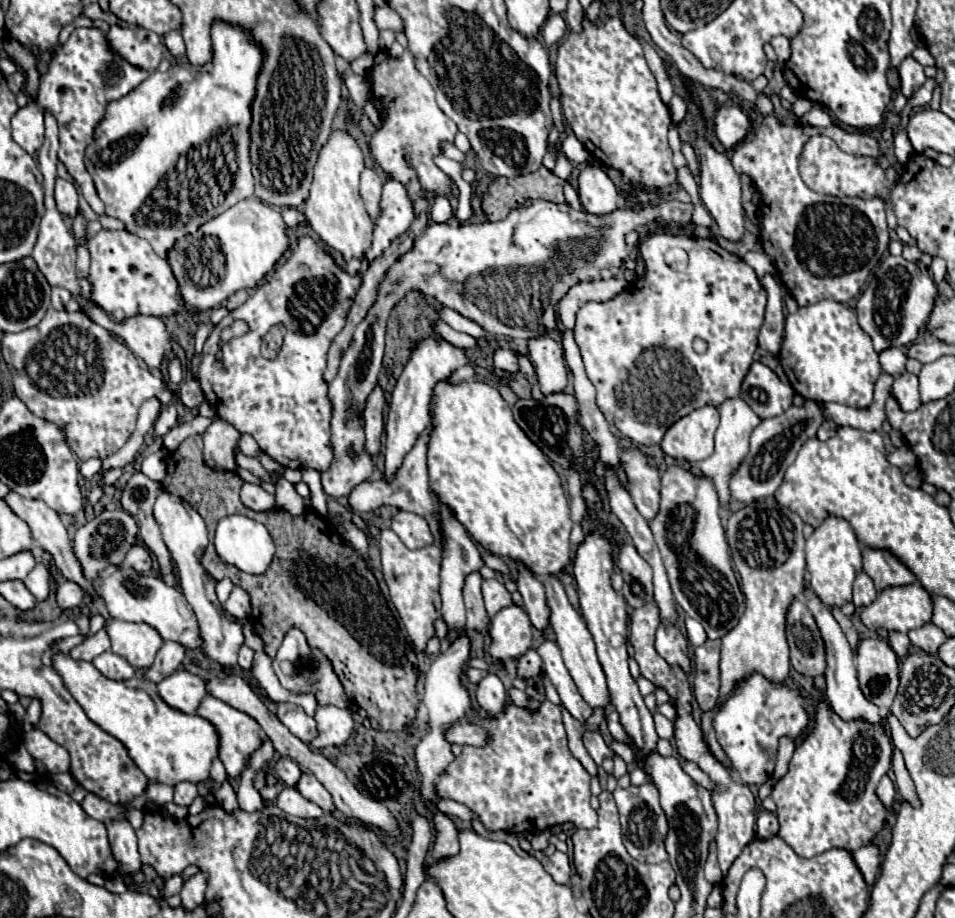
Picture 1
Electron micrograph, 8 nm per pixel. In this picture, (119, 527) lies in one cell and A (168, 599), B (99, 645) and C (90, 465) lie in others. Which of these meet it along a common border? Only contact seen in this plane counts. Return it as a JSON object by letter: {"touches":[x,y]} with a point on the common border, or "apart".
{"A":{"touches":[106,567]},"B":"apart","C":"apart"}

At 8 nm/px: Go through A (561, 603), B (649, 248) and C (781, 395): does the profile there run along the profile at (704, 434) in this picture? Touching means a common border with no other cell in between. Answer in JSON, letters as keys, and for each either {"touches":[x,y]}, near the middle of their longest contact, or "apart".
{"A":"apart","B":{"touches":[686,415]},"C":"apart"}

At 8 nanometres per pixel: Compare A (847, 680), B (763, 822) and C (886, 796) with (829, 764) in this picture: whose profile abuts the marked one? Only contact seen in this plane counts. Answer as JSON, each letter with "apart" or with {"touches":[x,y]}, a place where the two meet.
{"A":{"touches":[851,720]},"B":{"touches":[778,823]},"C":{"touches":[877,794]}}

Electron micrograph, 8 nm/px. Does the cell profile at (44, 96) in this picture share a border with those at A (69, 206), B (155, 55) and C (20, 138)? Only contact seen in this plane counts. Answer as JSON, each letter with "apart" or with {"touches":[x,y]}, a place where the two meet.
{"A":{"touches":[77,187]},"B":{"touches":[121,58]},"C":{"touches":[37,106]}}

